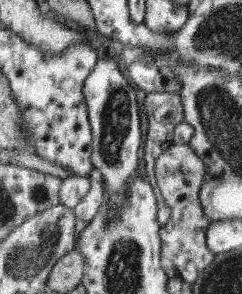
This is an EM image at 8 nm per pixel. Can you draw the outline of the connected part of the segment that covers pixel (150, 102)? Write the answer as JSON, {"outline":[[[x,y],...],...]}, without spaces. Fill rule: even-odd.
{"outline":[[[147,92],[146,97],[144,97],[144,103],[142,103],[146,115],[148,115],[148,134],[146,135],[146,143],[144,153],[144,167],[146,167],[147,180],[150,181],[150,185],[154,185],[154,193],[157,194],[158,205],[160,206],[160,211],[158,212],[158,221],[162,225],[168,223],[171,216],[170,206],[166,204],[165,199],[162,197],[161,191],[157,187],[157,181],[155,178],[155,161],[173,144],[173,131],[174,128],[180,123],[184,122],[184,111],[182,105],[182,99],[180,95],[176,92]]]}

